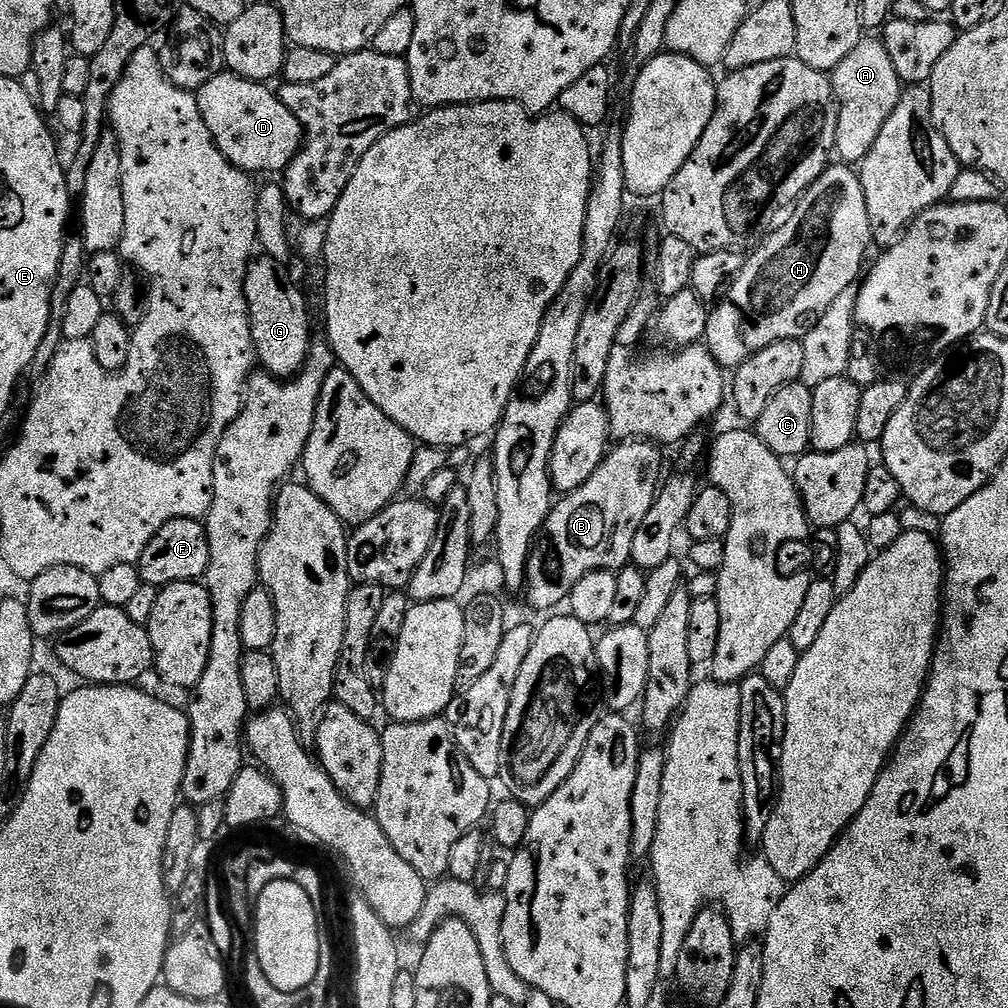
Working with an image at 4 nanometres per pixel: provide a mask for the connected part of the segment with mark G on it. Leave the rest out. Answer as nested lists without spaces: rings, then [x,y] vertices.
[[[260,254],[249,263],[244,279],[256,359],[267,375],[277,378],[291,378],[303,368],[314,339],[312,324],[308,321],[308,300],[286,269],[283,263]]]

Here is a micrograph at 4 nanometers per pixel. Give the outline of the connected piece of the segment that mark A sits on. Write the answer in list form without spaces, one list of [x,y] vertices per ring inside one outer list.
[[[861,38],[858,46],[854,46],[854,50],[850,50],[850,54],[846,54],[846,58],[842,58],[842,62],[838,62],[838,66],[832,69],[830,79],[836,95],[836,105],[840,107],[835,155],[843,163],[856,166],[866,158],[866,154],[870,154],[870,146],[874,146],[878,134],[882,134],[886,118],[894,114],[902,82],[898,78],[898,70],[894,70],[894,62],[890,62],[890,54],[886,54],[883,39],[880,38]]]

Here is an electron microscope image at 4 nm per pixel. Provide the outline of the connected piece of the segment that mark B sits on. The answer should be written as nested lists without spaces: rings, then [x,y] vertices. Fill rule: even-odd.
[[[635,438],[620,442],[609,451],[604,457],[604,461],[598,466],[598,470],[594,470],[594,474],[590,474],[590,478],[586,478],[586,482],[582,482],[582,486],[578,486],[578,490],[561,495],[559,499],[552,505],[552,513],[546,518],[543,528],[540,529],[538,543],[533,547],[531,554],[528,556],[528,570],[526,573],[526,593],[528,592],[528,600],[536,608],[556,608],[559,604],[563,605],[568,599],[568,595],[574,590],[574,586],[579,582],[587,572],[598,572],[601,570],[619,570],[631,561],[630,545],[634,543],[634,534],[638,534],[638,526],[642,526],[642,518],[646,518],[646,514],[650,514],[650,506],[656,500],[656,493],[662,483],[662,475],[660,471],[664,468],[664,460],[660,457],[661,449],[655,443],[647,440],[637,440]]]

